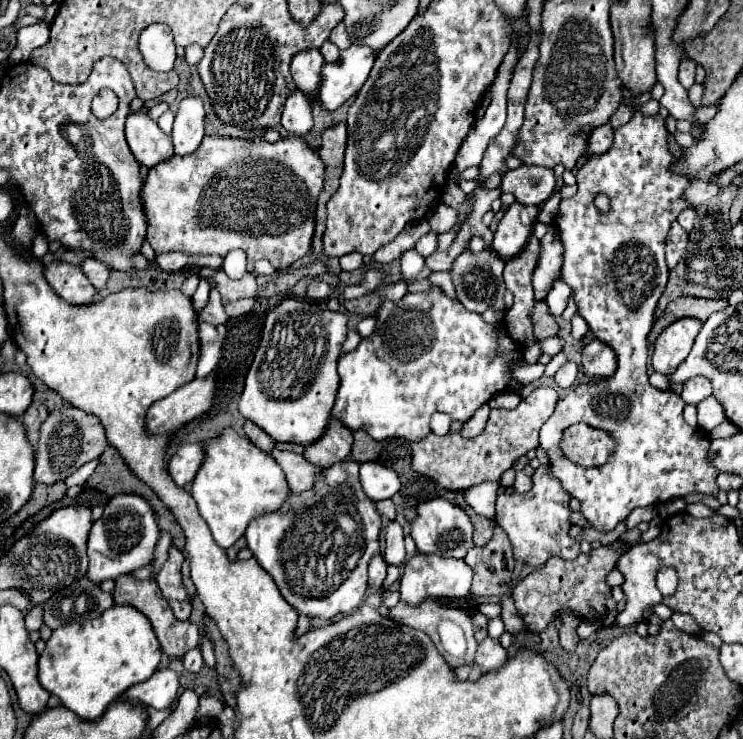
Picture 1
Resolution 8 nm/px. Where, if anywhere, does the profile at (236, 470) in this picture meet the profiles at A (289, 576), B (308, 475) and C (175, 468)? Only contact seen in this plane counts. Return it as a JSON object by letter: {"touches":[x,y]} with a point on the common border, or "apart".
{"A":{"touches":[263,512]},"B":{"touches":[281,470]},"C":{"touches":[201,461]}}

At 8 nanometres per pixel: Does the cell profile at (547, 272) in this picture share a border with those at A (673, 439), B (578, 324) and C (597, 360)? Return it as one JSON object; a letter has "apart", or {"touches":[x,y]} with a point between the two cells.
{"A":{"touches":[561,248]},"B":"apart","C":"apart"}

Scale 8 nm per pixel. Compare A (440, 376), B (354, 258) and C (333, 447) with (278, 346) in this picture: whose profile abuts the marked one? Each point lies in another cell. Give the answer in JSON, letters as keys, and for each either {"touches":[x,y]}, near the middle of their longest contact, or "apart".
{"A":{"touches":[338,385]},"B":"apart","C":{"touches":[319,436]}}

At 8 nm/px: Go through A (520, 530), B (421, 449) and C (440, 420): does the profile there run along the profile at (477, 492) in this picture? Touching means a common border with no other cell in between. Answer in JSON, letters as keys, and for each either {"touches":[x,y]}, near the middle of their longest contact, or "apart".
{"A":{"touches":[495,507]},"B":{"touches":[480,483]},"C":"apart"}

